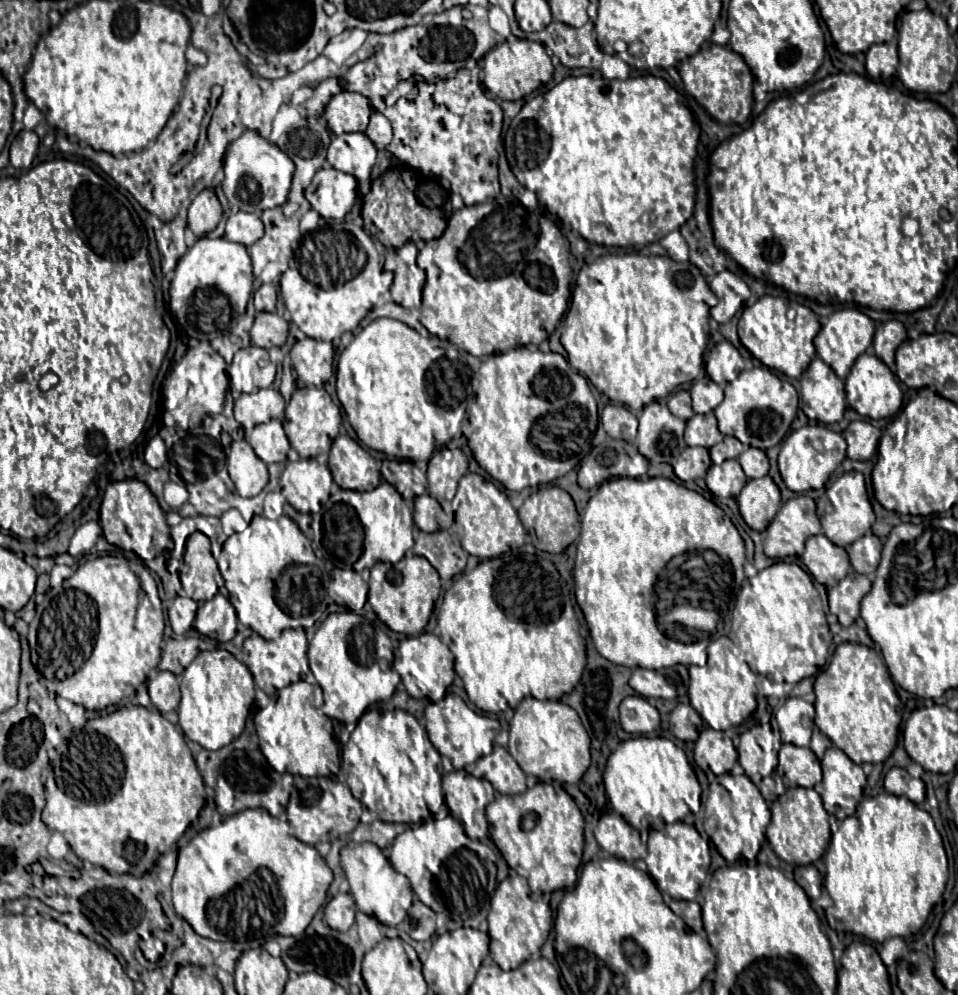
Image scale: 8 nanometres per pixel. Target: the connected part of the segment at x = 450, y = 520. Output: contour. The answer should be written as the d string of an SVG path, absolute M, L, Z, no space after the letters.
M422 494L422 496L416 498L416 506L414 506L414 522L416 522L416 526L418 526L422 532L436 532L436 530L449 531L449 528L451 530L451 526L452 530L456 530L453 526L456 526L456 510L458 510L458 506L454 510L453 516L448 516L438 501L434 501L432 498L430 494Z

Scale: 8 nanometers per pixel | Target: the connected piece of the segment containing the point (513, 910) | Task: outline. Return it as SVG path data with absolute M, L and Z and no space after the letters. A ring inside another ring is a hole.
M510 869L508 877L496 888L496 894L490 900L490 914L487 916L488 935L490 937L490 956L504 968L512 970L520 962L538 956L542 944L546 942L553 927L554 918L550 907L550 894L538 898L532 893L528 881Z

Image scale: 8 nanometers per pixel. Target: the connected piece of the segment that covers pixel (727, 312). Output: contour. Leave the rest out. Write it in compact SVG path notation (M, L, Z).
M728 270L716 274L710 282L710 288L718 296L718 306L710 310L710 316L720 324L728 322L750 298L750 288Z

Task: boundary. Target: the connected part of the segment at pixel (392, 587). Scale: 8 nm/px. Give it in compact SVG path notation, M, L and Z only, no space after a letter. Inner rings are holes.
M404 556L396 564L378 562L370 570L370 592L368 602L378 618L394 632L402 632L408 636L420 634L434 610L434 602L440 596L440 576L424 556Z

